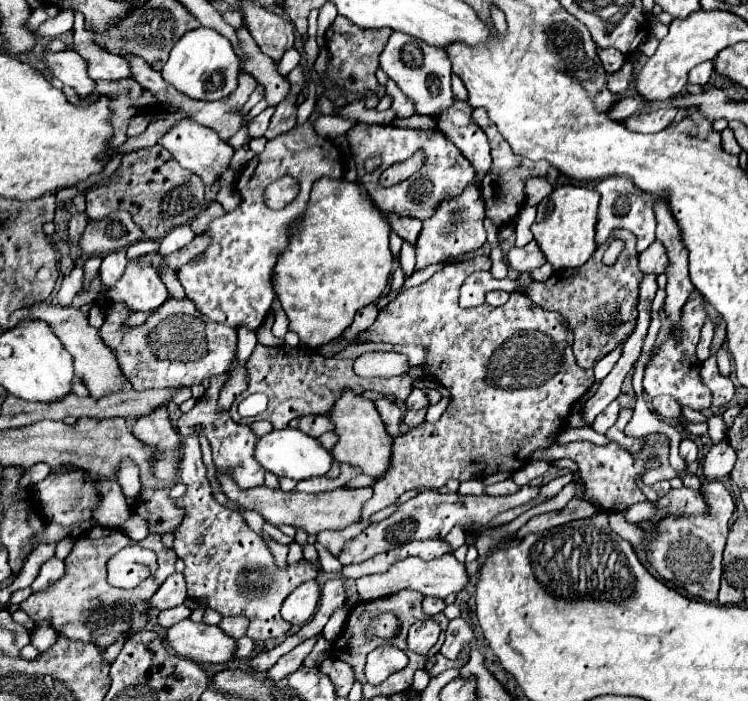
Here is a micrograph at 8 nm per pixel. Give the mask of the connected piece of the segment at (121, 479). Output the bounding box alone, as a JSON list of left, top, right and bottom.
[117,459,141,499]

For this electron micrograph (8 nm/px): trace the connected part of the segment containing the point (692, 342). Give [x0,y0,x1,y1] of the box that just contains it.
[643,289,711,411]

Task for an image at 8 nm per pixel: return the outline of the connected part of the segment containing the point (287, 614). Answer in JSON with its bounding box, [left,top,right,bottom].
[281,581,321,625]

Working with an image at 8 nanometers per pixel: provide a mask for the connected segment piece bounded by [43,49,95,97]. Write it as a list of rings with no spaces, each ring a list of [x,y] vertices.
[[[65,49],[65,51],[59,51],[59,53],[45,51],[43,57],[45,57],[45,63],[47,63],[49,71],[59,81],[63,81],[65,85],[75,87],[79,97],[87,97],[93,91],[95,81],[89,79],[87,63],[81,59],[79,53],[75,53],[71,49]]]

